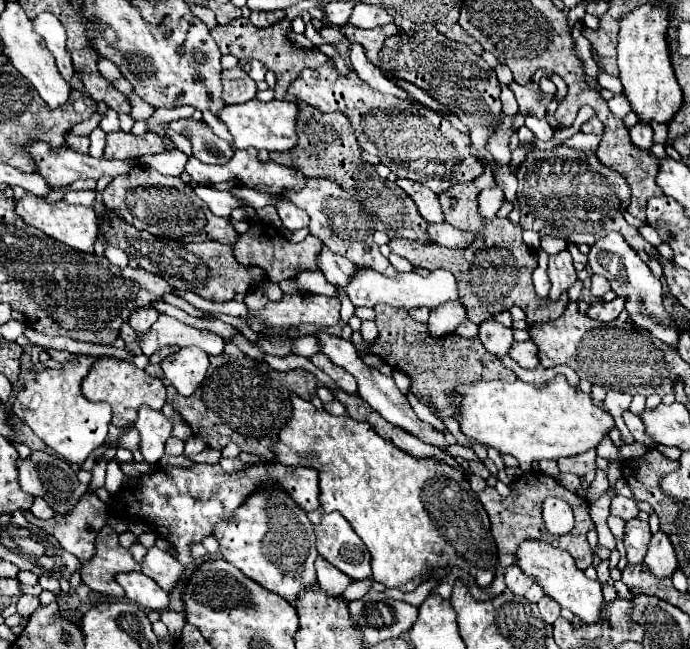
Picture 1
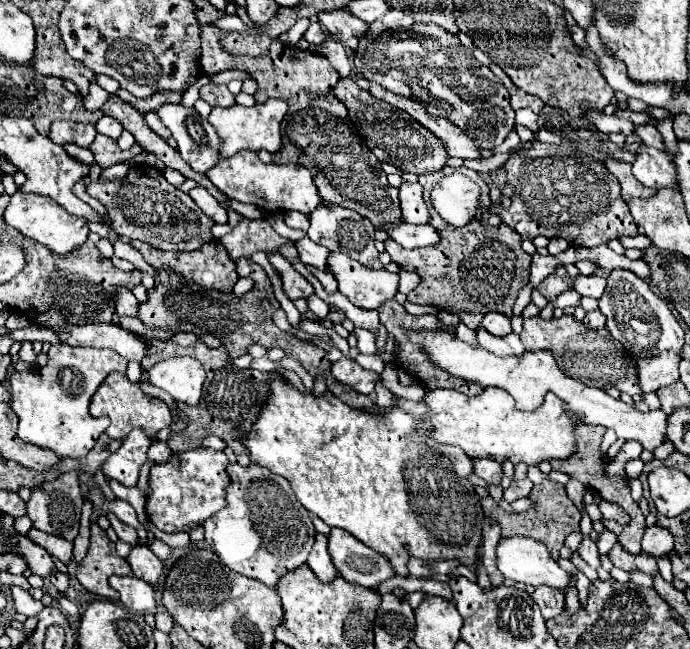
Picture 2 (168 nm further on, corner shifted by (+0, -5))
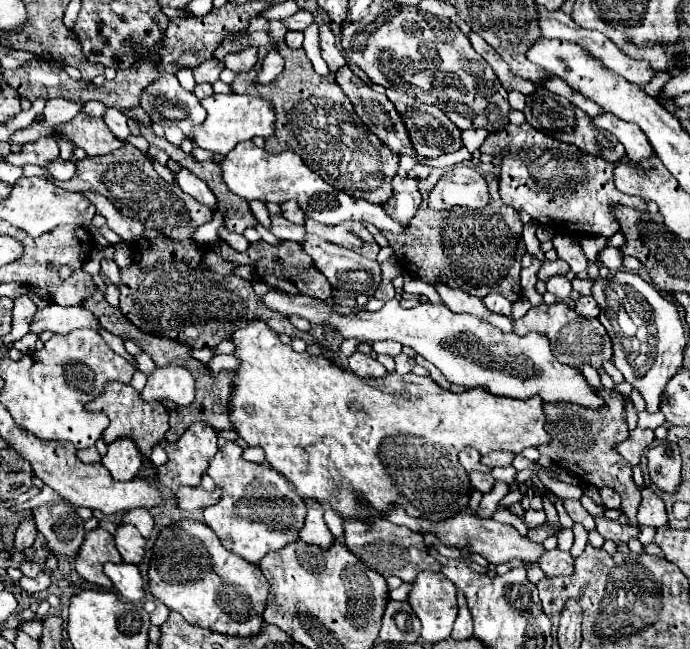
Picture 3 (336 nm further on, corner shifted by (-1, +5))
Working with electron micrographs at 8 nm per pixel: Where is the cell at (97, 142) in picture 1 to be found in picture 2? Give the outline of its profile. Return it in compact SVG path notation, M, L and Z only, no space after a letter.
M69 146L69 152L71 152L71 158L75 158L75 160L79 160L79 162L83 162L83 164L93 164L95 162L95 158L93 158L93 154L87 150L87 148L79 148L79 146Z

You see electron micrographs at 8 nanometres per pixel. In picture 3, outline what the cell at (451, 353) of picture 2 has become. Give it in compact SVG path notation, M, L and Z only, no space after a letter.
M274 290L262 296L262 300L268 308L284 316L298 314L312 324L328 322L344 338L356 338L370 344L376 340L396 340L404 346L410 346L428 362L432 362L452 384L464 388L484 386L496 396L520 400L528 400L538 394L544 398L544 402L570 402L584 406L586 410L604 410L604 398L600 398L600 392L590 386L580 370L560 364L550 350L548 338L536 332L528 336L516 336L514 332L506 334L492 324L480 322L472 314L452 314L452 310L446 306L430 302L418 304L414 308L402 308L398 300L388 300L378 312L360 310L358 314L340 316L328 304L304 294L284 294Z

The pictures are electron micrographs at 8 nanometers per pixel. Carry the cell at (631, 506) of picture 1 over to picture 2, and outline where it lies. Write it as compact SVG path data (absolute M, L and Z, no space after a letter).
M599 500L599 510L601 510L601 514L603 514L603 518L605 520L615 520L615 522L619 522L619 524L627 524L627 512L623 512L623 508L619 508L619 504L615 504L615 502L607 502L607 500Z

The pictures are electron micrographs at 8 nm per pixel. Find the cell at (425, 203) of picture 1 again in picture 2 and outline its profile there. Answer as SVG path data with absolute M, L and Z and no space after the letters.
M401 184L399 186L399 202L401 202L401 220L409 224L427 224L429 212L423 202L423 186L415 184Z

